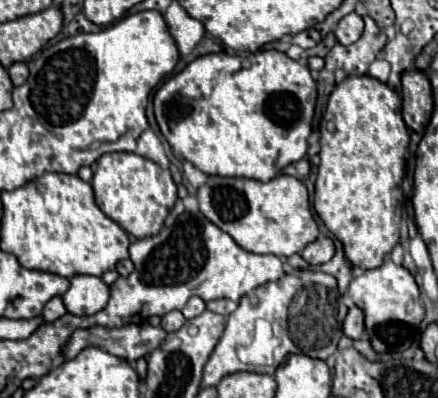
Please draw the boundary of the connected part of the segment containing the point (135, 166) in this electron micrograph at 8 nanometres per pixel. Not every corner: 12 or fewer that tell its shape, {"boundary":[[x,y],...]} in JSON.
{"boundary":[[132,152],[100,156],[98,208],[136,238],[178,198],[170,170]]}

